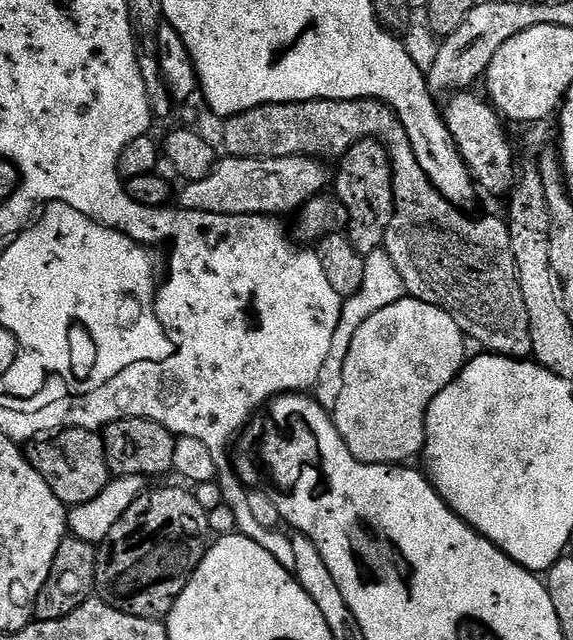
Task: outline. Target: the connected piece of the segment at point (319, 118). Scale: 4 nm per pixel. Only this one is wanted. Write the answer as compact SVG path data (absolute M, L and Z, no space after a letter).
M315 100L314 102L280 102L279 104L267 104L259 108L253 108L242 114L235 114L232 118L224 123L225 126L225 146L230 155L234 158L300 158L302 156L325 156L321 154L333 154L344 151L353 145L354 142L362 138L372 138L379 140L385 145L389 151L389 157L393 160L393 173L395 175L395 201L393 203L393 219L391 220L391 228L387 228L387 236L385 237L384 250L389 253L391 260L395 264L395 268L399 268L399 276L403 276L403 284L405 285L405 293L408 297L418 298L427 304L435 304L439 308L443 308L448 314L452 314L454 318L460 320L470 331L485 330L485 334L481 334L477 338L477 342L490 354L501 354L505 358L528 359L533 352L531 344L531 320L527 316L527 304L523 304L523 292L521 291L521 281L519 280L519 272L517 271L517 261L515 260L515 252L511 248L511 236L509 235L509 224L504 217L501 218L468 218L468 213L462 212L458 207L453 206L440 192L435 188L435 184L427 178L427 172L423 172L422 165L415 156L413 146L409 142L409 137L405 131L405 125L401 123L401 119L397 117L396 112L386 106L383 102L374 102L365 100L362 102L332 102L331 100Z

